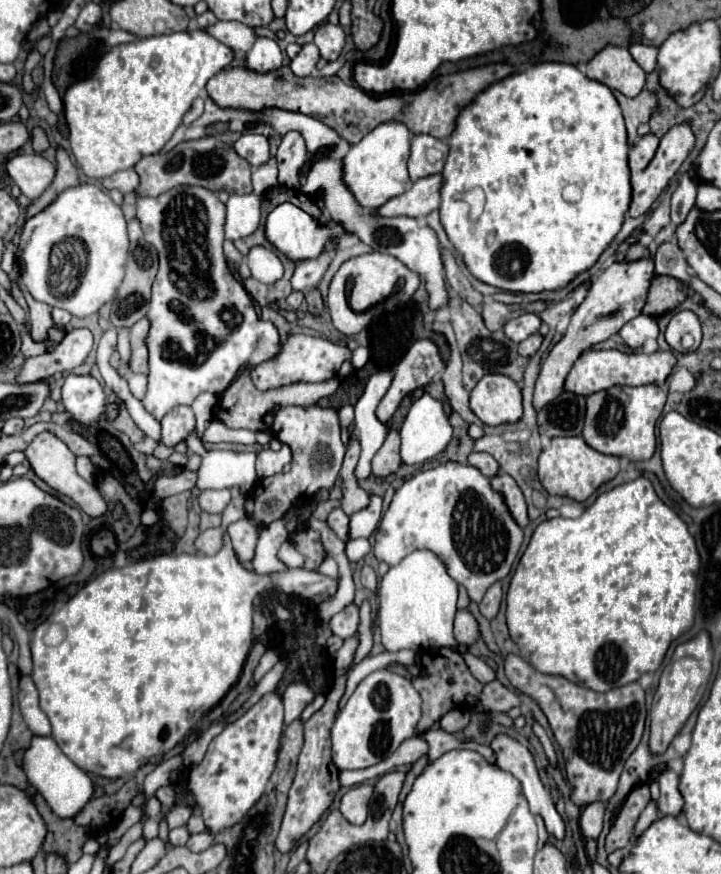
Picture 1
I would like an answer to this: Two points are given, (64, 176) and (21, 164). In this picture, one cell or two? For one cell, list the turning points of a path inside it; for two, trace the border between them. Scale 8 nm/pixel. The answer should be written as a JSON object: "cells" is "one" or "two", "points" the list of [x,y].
{"cells":"two","points":[[33,202],[34,200],[37,200],[49,188],[49,185],[55,178],[56,167],[52,159]]}

